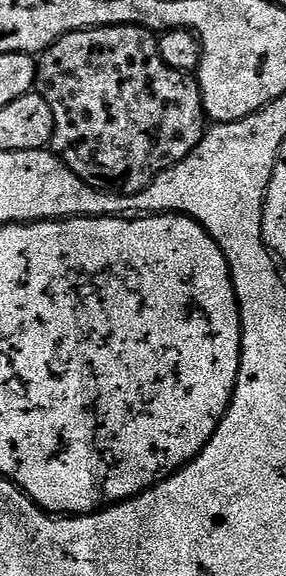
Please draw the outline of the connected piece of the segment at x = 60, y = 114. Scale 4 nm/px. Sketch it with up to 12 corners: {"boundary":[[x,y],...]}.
{"boundary":[[91,28],[37,58],[51,149],[122,196],[207,129],[154,31]]}

